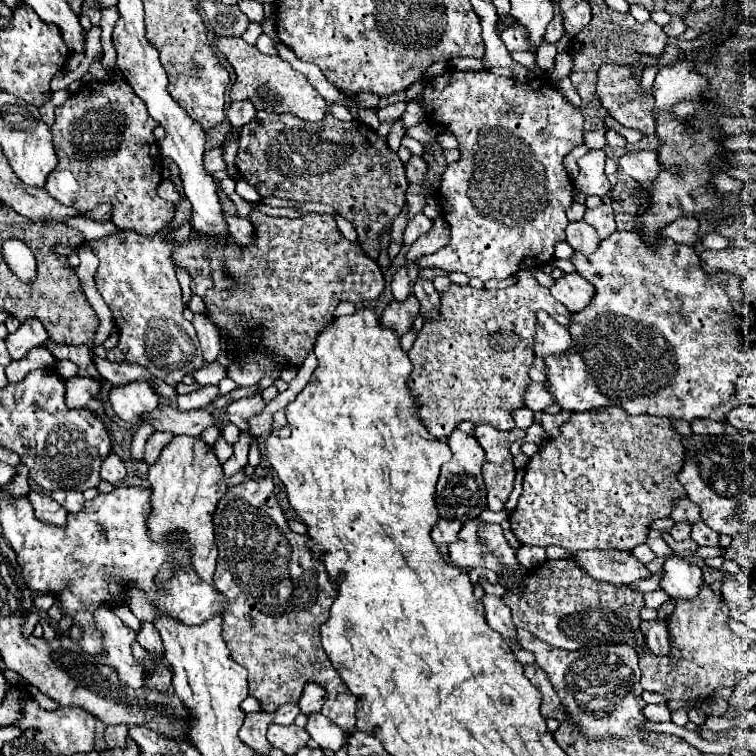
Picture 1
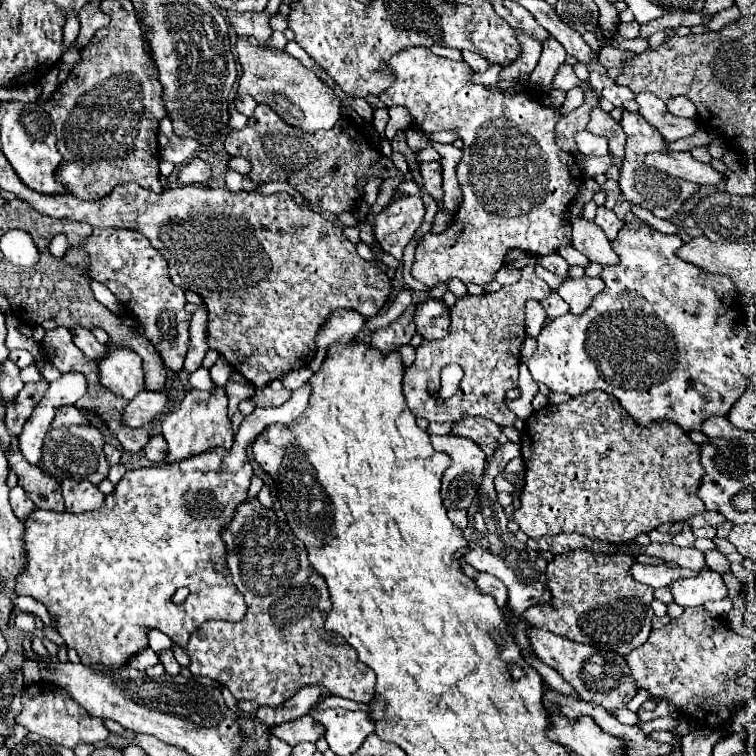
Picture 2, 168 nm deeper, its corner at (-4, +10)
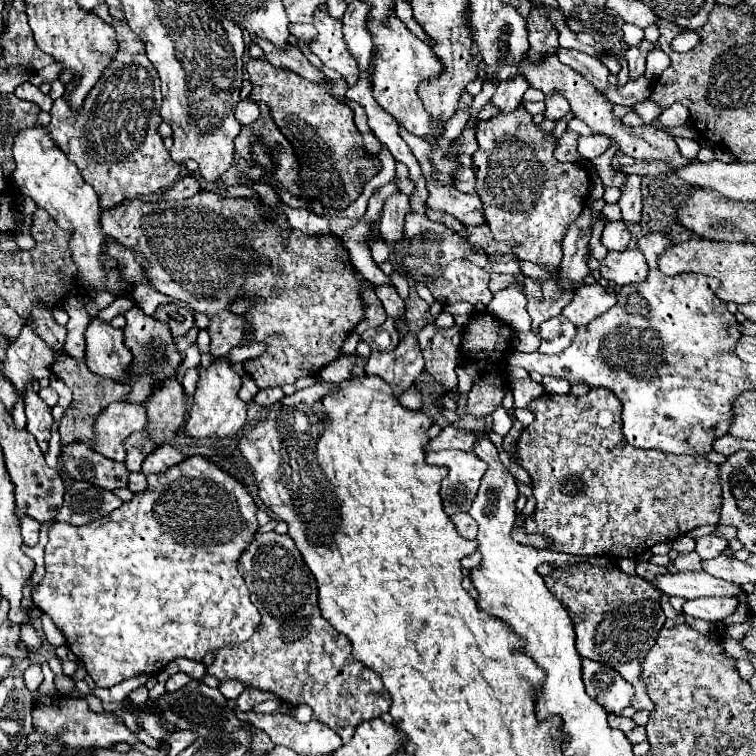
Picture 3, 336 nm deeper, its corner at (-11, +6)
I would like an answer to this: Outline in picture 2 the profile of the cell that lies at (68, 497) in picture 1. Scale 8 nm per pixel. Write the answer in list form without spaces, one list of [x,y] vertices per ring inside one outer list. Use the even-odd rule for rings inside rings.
[[[64,480],[62,482],[62,496],[66,512],[80,514],[88,510],[98,510],[104,506],[104,494],[98,490],[92,482],[76,482],[76,480]]]

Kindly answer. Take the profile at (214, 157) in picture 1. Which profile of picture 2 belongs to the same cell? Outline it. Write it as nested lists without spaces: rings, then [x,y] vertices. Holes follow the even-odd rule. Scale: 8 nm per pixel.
[[[190,158],[182,170],[178,172],[178,184],[188,186],[188,184],[206,184],[210,178],[210,166],[200,160],[200,158]]]

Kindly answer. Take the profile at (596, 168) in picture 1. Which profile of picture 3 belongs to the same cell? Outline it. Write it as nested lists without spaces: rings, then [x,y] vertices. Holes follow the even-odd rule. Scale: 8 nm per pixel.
[[[579,136],[577,140],[579,144],[579,154],[587,160],[593,160],[597,156],[601,156],[609,146],[611,146],[611,140],[607,136]]]

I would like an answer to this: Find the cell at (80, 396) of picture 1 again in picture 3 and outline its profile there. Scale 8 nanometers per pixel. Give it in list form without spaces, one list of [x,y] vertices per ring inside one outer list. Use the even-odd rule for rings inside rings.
[[[21,514],[19,520],[21,520],[21,536],[23,536],[23,542],[27,546],[35,546],[37,540],[39,540],[41,522],[35,522],[33,518],[27,518],[27,514]]]

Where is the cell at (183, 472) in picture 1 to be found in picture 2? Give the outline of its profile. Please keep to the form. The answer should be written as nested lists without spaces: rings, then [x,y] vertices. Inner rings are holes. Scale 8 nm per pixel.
[[[216,386],[208,392],[202,390],[194,390],[194,388],[186,388],[186,396],[184,400],[164,416],[162,420],[162,434],[168,442],[168,458],[166,462],[180,462],[184,458],[190,458],[194,454],[206,452],[210,448],[216,446],[224,446],[226,450],[232,446],[232,424],[230,418],[226,414],[226,406],[228,406],[228,396],[224,386]]]

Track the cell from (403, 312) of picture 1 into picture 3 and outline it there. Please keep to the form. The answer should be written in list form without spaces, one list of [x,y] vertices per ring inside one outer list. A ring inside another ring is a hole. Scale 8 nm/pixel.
[[[405,332],[393,352],[371,352],[365,366],[367,374],[381,376],[395,390],[395,396],[401,396],[417,376],[423,372],[423,356],[413,332]]]

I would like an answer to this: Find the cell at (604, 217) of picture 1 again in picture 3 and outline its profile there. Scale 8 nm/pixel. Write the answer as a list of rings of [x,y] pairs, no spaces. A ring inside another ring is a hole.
[[[607,222],[601,242],[607,250],[625,250],[631,240],[631,232],[623,222]]]

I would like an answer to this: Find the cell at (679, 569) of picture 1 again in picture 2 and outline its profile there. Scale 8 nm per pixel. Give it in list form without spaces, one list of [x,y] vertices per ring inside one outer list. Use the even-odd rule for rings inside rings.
[[[710,568],[702,570],[696,578],[684,578],[684,582],[676,582],[676,586],[670,590],[674,594],[674,602],[684,608],[704,606],[708,600],[722,600],[728,596],[722,576]]]

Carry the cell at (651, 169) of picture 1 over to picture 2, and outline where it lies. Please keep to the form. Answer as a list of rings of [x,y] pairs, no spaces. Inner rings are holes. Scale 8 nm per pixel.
[[[658,152],[646,156],[648,166],[658,168],[660,172],[666,172],[670,176],[694,182],[694,184],[712,184],[718,186],[726,176],[722,172],[716,172],[710,164],[698,162],[690,152]]]

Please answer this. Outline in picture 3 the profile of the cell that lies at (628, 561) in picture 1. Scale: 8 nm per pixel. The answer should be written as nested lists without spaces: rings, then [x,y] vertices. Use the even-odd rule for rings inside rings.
[[[677,572],[677,574],[659,574],[655,578],[657,588],[665,596],[681,596],[685,600],[699,596],[739,596],[741,586],[715,578],[707,572]]]

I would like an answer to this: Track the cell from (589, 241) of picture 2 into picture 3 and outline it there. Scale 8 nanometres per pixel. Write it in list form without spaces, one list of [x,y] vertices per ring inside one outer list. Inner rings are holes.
[[[627,248],[623,252],[611,250],[607,256],[601,260],[599,272],[605,280],[617,286],[625,286],[631,282],[641,282],[647,276],[647,262],[643,254],[635,248]]]

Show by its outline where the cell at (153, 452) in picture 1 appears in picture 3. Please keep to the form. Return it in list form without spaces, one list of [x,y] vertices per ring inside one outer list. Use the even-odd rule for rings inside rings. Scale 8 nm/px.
[[[163,444],[145,458],[141,470],[143,470],[143,474],[159,474],[159,472],[165,472],[169,466],[175,466],[175,464],[183,462],[185,458],[187,456],[183,452],[179,452],[177,448],[173,448],[169,444]]]

